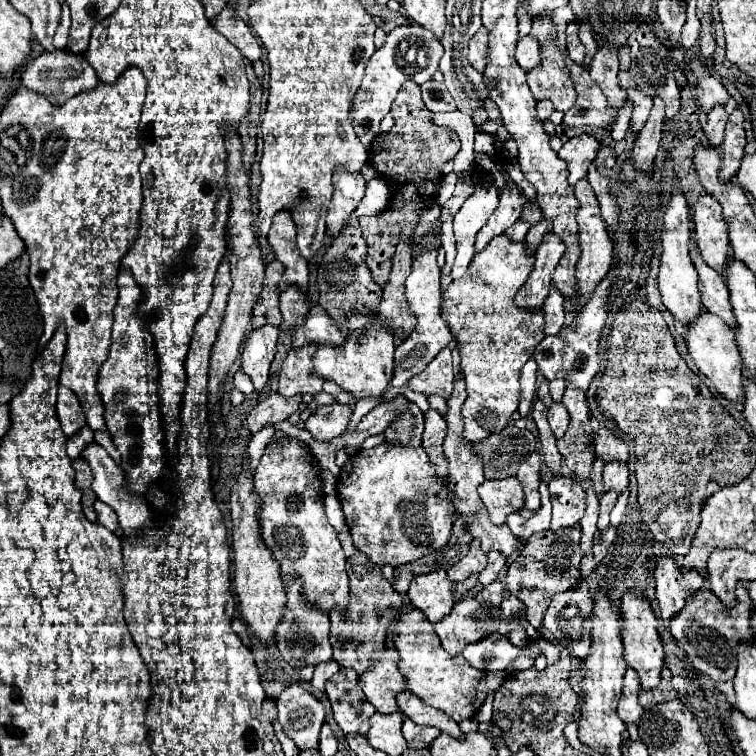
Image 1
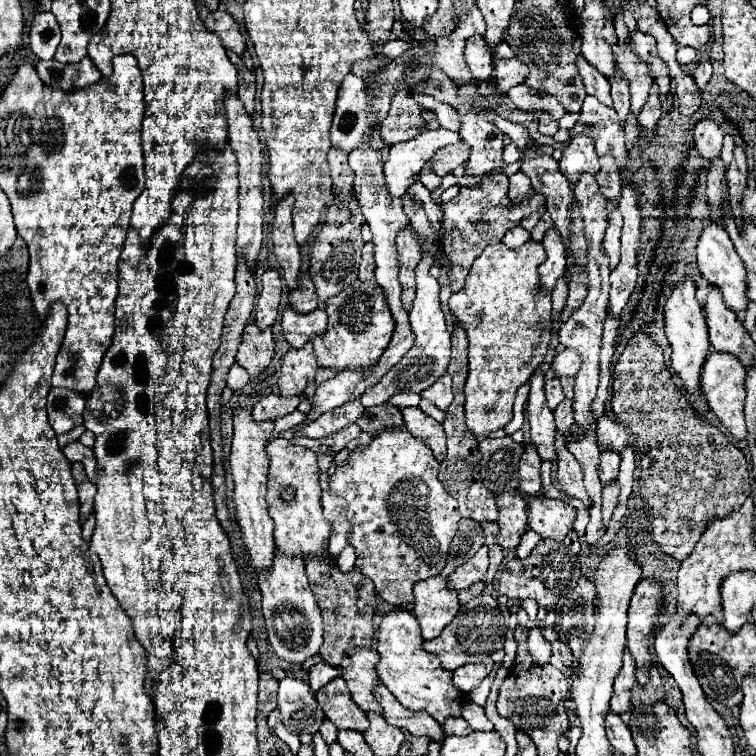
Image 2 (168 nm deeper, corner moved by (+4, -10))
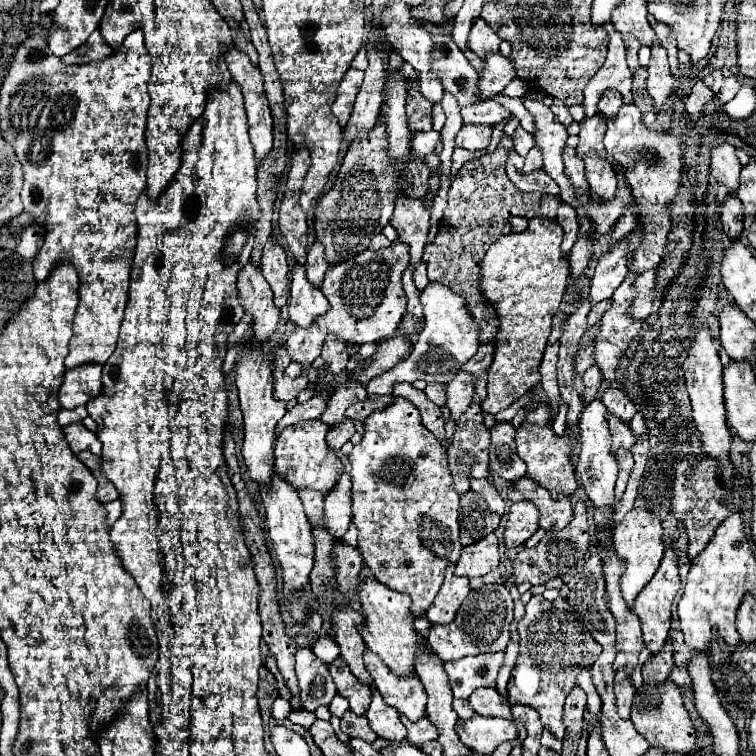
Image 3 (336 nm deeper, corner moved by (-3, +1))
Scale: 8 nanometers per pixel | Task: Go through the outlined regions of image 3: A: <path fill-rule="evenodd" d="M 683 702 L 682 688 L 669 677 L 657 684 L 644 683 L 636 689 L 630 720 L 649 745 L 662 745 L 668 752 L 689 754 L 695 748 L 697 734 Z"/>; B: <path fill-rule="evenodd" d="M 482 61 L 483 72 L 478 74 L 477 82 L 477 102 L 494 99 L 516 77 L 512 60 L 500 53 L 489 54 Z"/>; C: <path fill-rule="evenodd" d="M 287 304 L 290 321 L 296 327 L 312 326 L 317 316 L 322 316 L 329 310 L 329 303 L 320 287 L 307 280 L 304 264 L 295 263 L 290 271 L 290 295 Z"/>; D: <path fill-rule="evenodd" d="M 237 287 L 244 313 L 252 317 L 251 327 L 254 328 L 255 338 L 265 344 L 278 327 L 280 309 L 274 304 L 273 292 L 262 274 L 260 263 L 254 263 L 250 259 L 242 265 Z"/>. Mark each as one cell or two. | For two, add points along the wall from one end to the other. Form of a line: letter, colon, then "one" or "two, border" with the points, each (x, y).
A: one
B: one
C: one
D: one

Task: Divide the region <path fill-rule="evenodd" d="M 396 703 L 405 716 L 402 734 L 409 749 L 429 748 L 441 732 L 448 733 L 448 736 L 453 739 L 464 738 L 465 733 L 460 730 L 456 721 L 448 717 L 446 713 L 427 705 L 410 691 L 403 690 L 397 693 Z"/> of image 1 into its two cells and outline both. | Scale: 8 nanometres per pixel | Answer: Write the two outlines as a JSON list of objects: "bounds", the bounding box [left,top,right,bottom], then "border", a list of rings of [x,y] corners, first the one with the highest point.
[{"bounds":[396,690,465,740],"border":[[[403,690],[397,693],[396,703],[401,713],[414,721],[414,723],[438,728],[441,732],[448,733],[448,736],[453,739],[462,740],[464,738],[465,733],[460,730],[456,721],[448,717],[446,713],[427,705],[427,703],[416,697],[416,695],[410,693],[410,691]]]},{"bounds":[402,717,441,750],"border":[[[405,717],[402,734],[404,739],[406,739],[409,749],[422,750],[429,748],[430,744],[441,735],[441,731],[432,726],[418,725],[408,717]]]}]

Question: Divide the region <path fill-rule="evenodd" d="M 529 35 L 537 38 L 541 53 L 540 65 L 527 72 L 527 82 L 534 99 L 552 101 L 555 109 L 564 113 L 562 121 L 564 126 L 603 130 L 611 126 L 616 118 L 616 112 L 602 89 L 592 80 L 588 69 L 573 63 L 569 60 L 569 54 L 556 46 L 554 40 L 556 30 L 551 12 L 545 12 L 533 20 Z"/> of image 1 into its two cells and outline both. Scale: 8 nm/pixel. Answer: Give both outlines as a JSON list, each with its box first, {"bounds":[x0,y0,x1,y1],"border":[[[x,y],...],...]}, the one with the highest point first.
[{"bounds":[527,12,577,113],"border":[[[545,12],[544,15],[537,16],[537,18],[533,20],[529,35],[537,38],[541,53],[540,65],[535,69],[531,69],[530,72],[527,72],[527,82],[530,86],[530,92],[532,92],[534,99],[537,99],[537,101],[550,100],[555,109],[567,113],[567,111],[574,106],[577,94],[574,83],[570,77],[570,70],[567,68],[569,54],[555,44],[554,38],[556,36],[556,30],[551,12]]]},{"bounds":[562,60,616,130],"border":[[[571,60],[567,62],[567,68],[570,70],[577,97],[574,106],[564,113],[562,124],[575,128],[590,127],[591,129],[606,130],[616,118],[616,112],[608,98],[596,81],[592,80],[588,69]]]}]

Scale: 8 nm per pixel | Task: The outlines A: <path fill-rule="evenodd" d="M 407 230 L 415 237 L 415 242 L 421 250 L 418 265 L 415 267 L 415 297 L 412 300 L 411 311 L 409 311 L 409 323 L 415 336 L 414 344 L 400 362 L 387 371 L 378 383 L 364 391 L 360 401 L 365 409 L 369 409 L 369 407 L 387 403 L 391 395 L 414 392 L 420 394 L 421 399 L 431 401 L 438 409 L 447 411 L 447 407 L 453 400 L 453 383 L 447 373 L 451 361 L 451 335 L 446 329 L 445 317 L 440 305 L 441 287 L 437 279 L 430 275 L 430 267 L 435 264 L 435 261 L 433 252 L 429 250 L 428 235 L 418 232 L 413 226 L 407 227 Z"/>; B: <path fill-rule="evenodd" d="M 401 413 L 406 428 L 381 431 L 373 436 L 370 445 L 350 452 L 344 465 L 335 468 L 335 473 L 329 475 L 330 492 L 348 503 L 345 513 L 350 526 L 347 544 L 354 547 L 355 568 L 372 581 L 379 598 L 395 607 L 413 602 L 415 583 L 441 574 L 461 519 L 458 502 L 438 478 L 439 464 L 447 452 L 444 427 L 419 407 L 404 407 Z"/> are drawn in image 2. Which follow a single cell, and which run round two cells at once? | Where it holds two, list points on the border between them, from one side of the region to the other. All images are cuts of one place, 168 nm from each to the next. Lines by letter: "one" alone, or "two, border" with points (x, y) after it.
A: two, border (446, 372), (432, 383), (418, 393)
B: two, border (406, 427), (429, 448), (439, 463)

